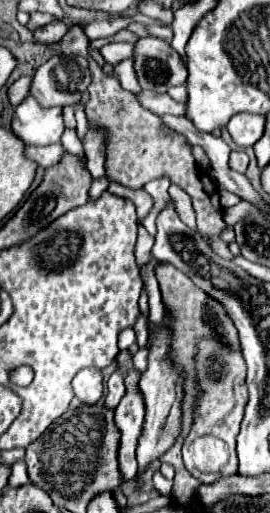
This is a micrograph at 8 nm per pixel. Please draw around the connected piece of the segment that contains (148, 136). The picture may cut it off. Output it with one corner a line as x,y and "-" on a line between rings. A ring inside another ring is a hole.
74,26
60,40
59,45
70,49
75,55
90,60
92,82
88,88
90,98
86,102
86,118
94,126
104,126
110,130
108,150
106,150
106,174
110,176
110,180
122,182
124,186
130,186
130,188
142,188
148,180
168,174
174,184
180,184
192,196
192,204
194,204
194,212
198,220
198,232
212,236
214,238
212,250
218,256
230,260
232,254
228,250
228,244
218,240
218,232
226,228
222,220
222,206
218,204
218,188
212,182
212,178
198,168
196,160
192,158
188,140
178,132
174,136
166,136
160,130
162,120
156,114
144,110
132,92
126,92
114,76
106,76
102,68
89,58
87,54
89,43
83,29
80,26

